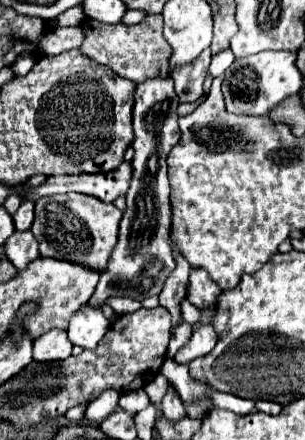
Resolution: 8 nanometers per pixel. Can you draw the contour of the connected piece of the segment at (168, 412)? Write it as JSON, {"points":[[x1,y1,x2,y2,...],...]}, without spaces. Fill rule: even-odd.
{"points":[[171,384,167,386,165,396,161,398,161,410,163,410,163,414,165,414,169,420,179,420,179,418,187,416,187,414,185,414,185,408,183,408,183,402,181,402,177,390,175,390]]}

